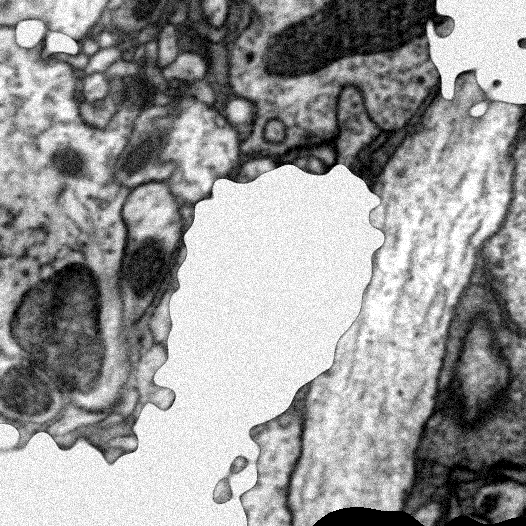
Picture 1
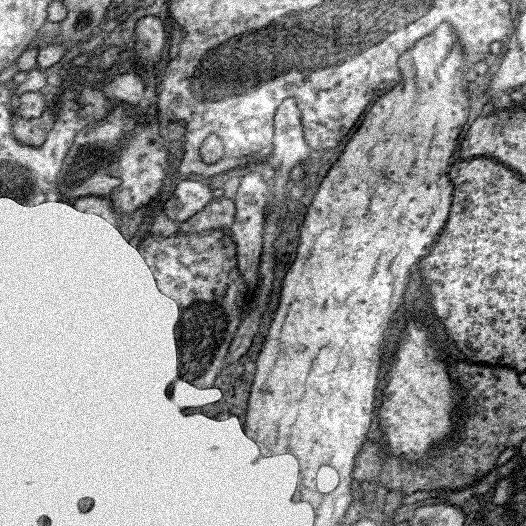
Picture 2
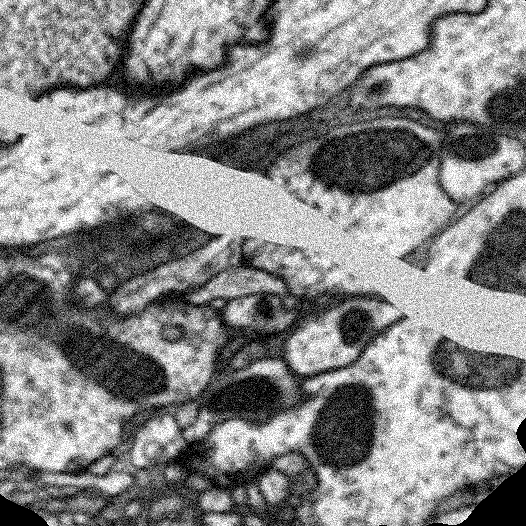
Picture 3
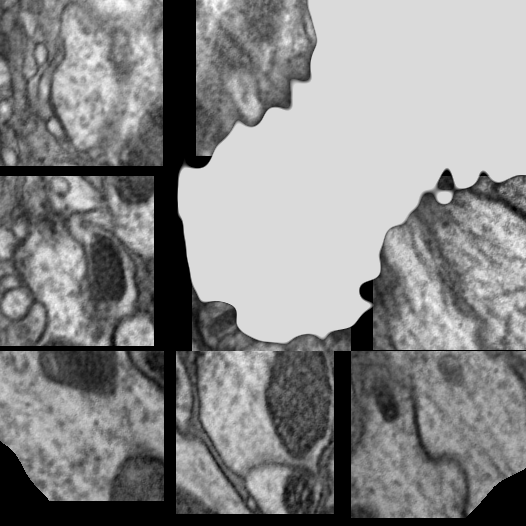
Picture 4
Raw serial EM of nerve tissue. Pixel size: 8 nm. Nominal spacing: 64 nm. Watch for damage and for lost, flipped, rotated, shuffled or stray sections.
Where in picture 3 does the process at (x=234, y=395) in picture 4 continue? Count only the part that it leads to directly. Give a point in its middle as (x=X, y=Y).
(x=364, y=191)

